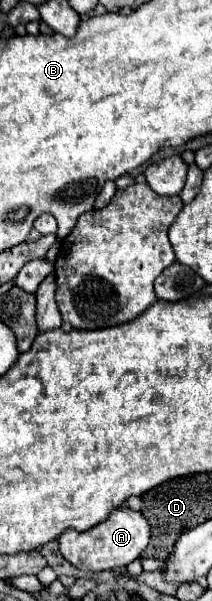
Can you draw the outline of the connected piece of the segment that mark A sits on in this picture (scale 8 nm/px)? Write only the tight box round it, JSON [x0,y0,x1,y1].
[58,507,150,571]

